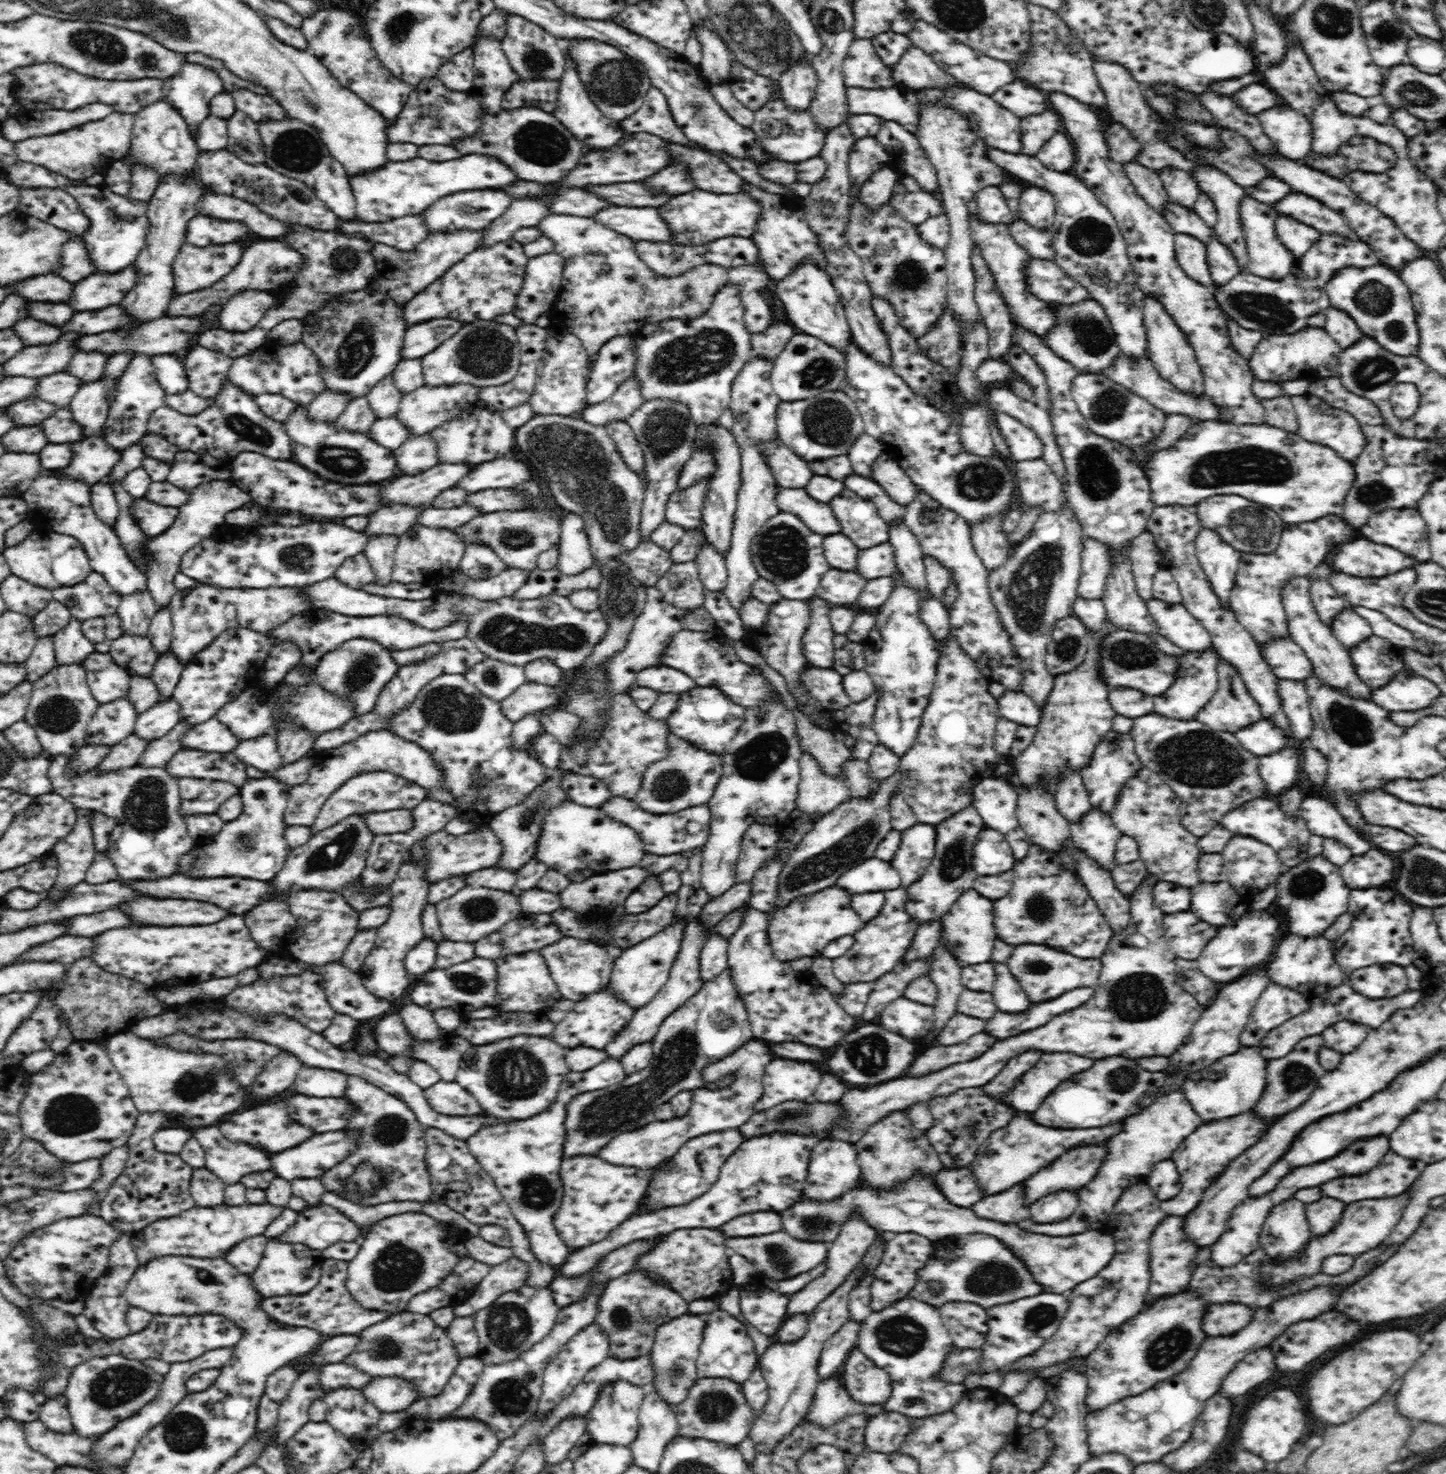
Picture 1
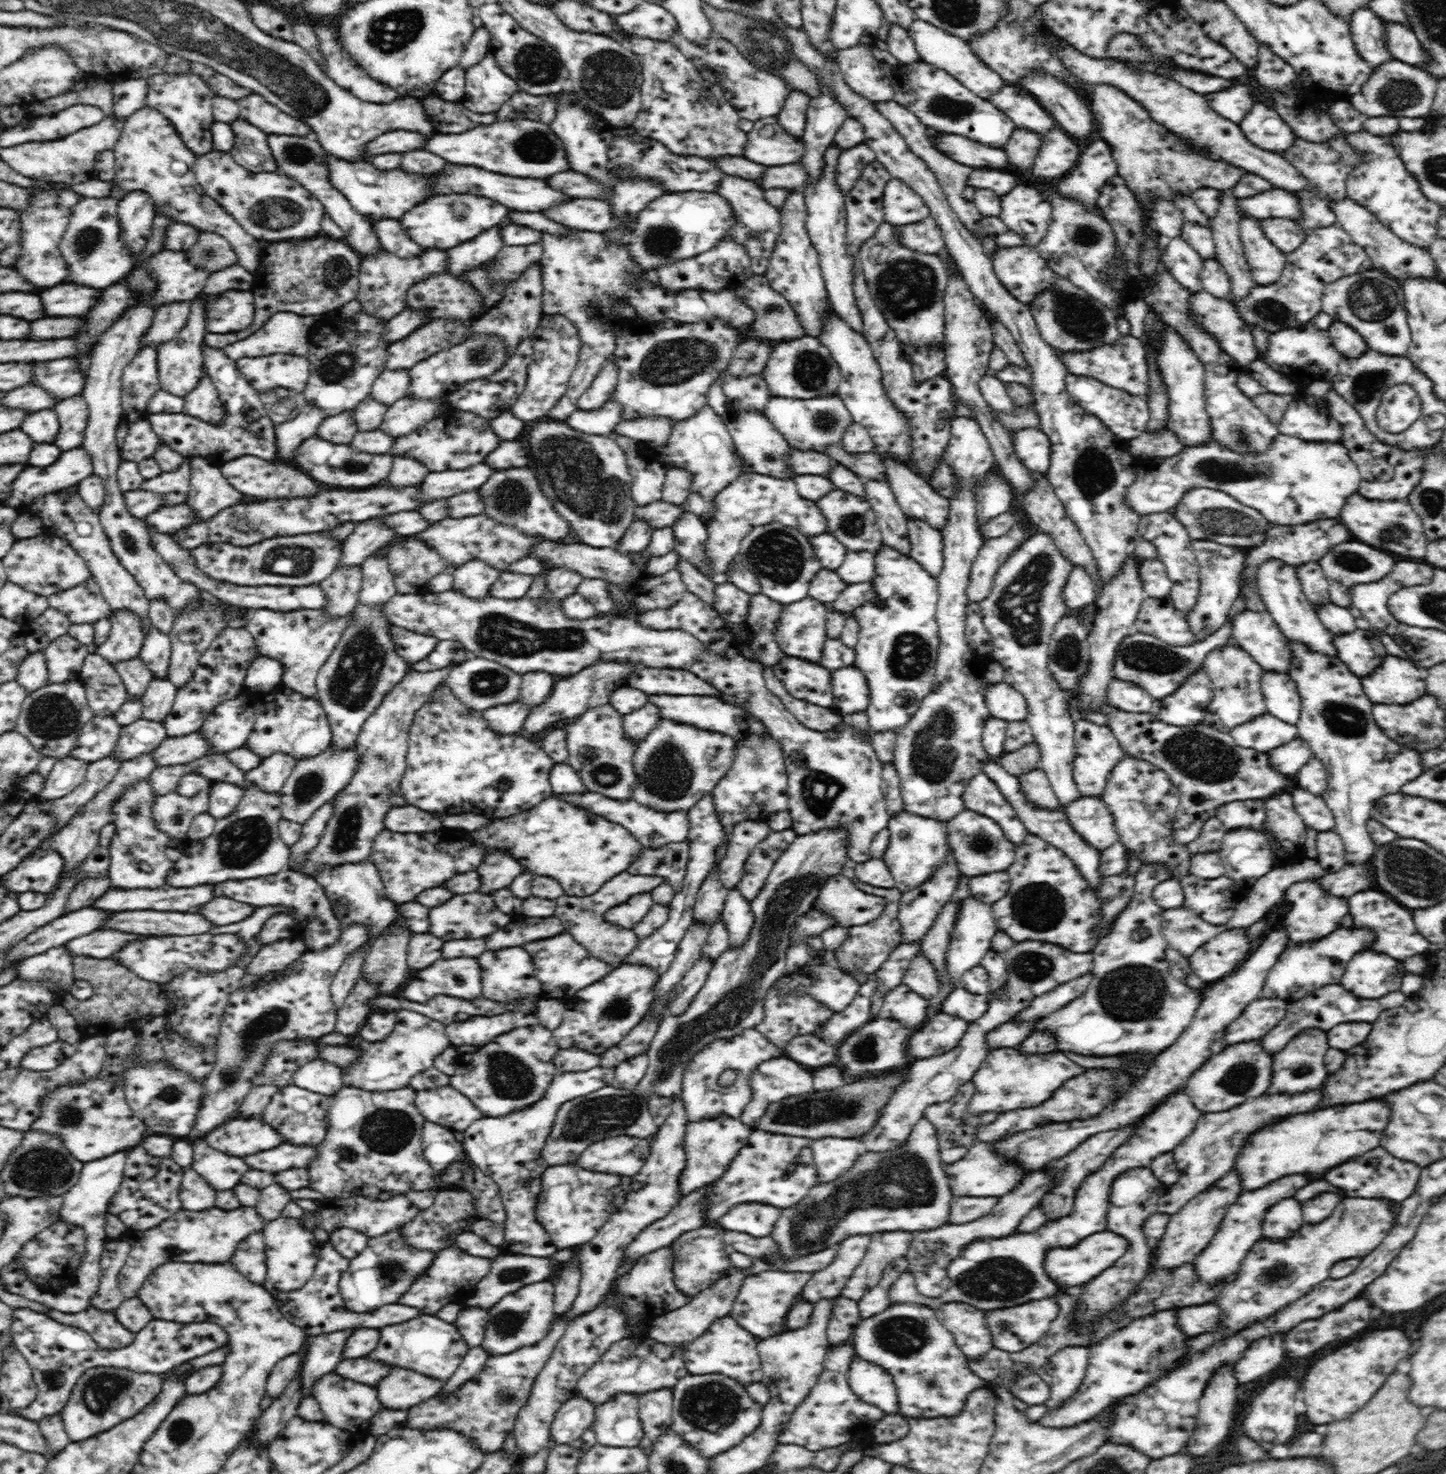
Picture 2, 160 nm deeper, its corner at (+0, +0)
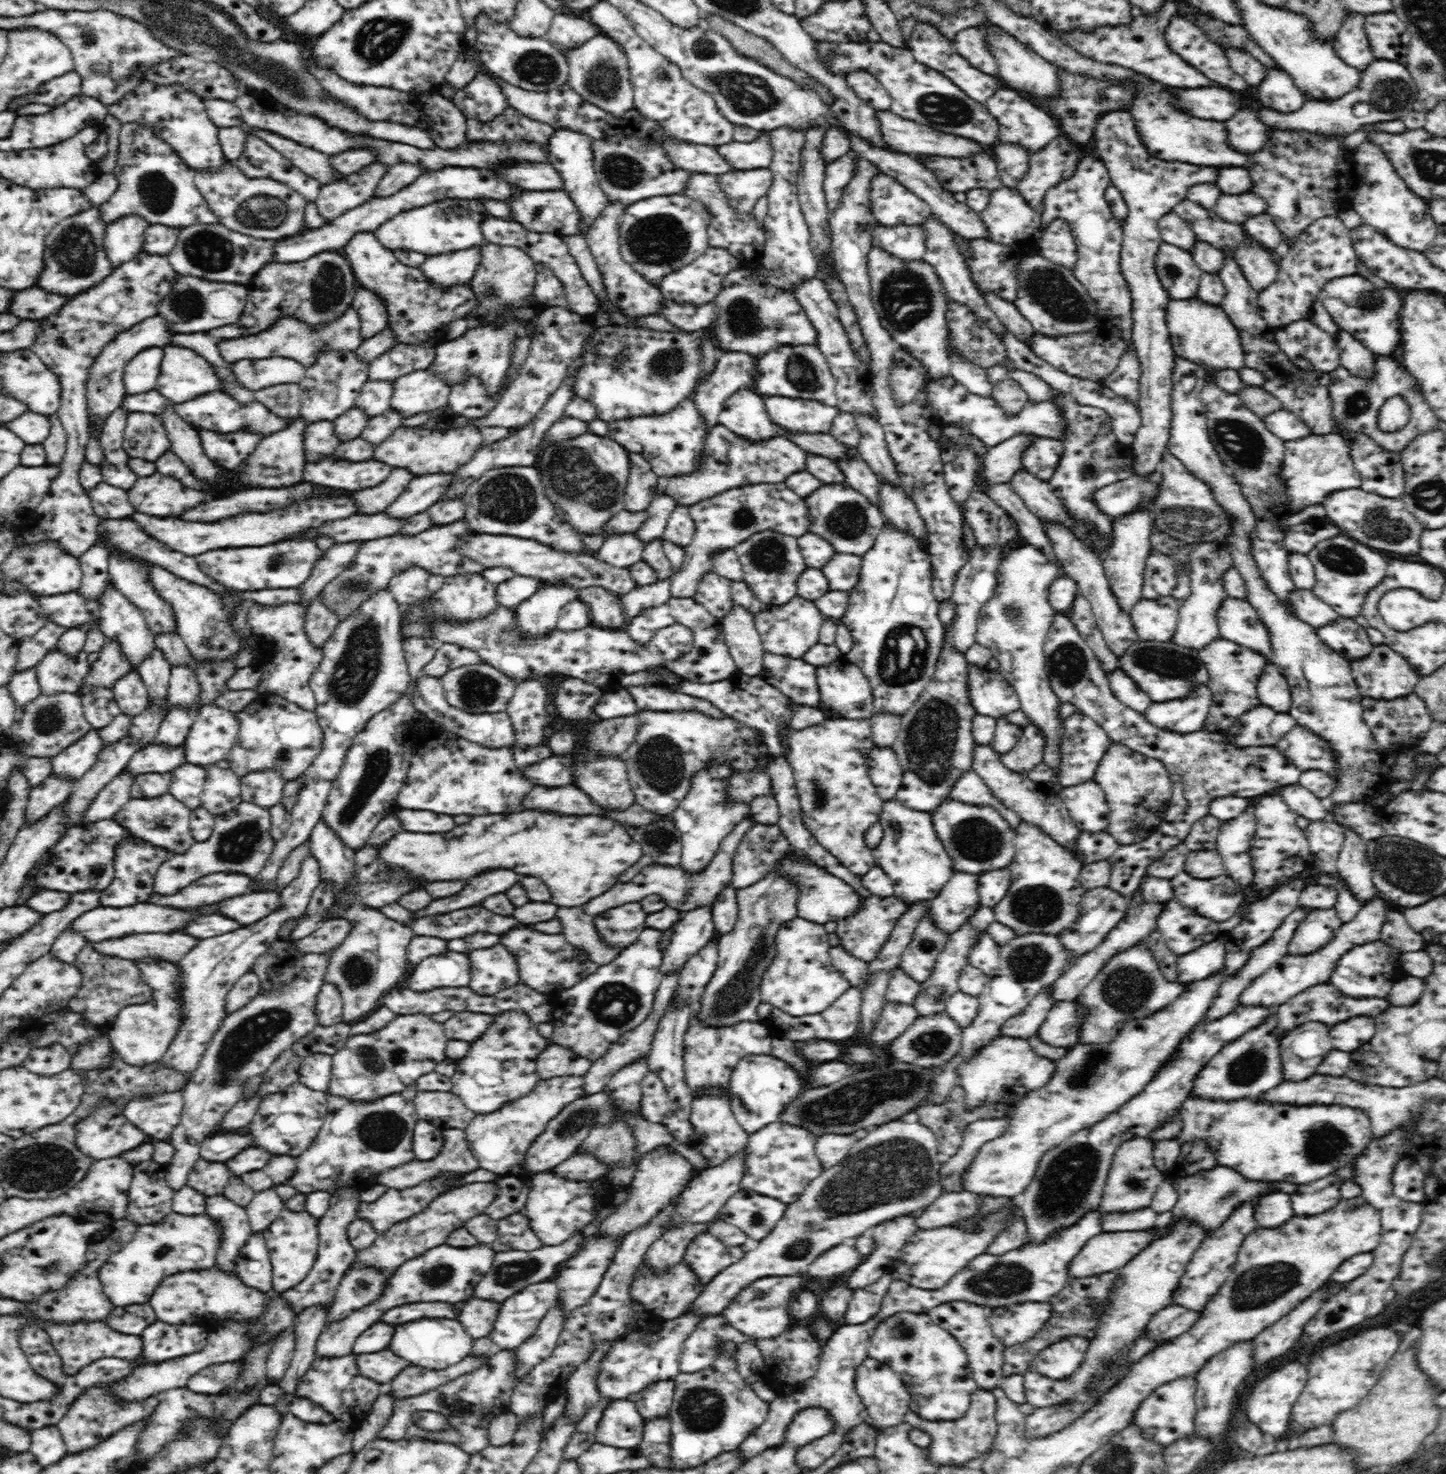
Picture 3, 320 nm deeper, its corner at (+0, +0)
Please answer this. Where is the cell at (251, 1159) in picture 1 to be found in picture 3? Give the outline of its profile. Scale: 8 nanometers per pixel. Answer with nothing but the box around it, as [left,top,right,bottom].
[187,1156,230,1196]

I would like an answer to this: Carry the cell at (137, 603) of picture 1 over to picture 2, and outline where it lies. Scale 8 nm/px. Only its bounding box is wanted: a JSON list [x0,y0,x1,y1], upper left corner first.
[95,610,145,665]

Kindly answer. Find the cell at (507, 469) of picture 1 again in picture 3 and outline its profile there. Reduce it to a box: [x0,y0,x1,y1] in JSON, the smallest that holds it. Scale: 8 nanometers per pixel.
[385,473,451,518]

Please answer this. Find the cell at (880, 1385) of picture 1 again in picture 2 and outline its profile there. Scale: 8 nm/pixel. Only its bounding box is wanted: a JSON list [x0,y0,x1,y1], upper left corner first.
[848,1357,899,1415]

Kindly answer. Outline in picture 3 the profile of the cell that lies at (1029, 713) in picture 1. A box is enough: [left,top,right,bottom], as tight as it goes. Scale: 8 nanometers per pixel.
[968,664,1021,719]

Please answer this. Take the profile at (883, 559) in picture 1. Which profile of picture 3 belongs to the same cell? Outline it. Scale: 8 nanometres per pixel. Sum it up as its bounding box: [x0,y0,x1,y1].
[819,553,861,592]

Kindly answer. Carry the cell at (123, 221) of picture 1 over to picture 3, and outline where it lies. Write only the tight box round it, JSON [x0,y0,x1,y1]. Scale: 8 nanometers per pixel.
[36,205,114,297]

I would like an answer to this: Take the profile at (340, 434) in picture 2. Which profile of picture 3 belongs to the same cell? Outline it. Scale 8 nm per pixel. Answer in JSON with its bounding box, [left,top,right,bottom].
[303,421,340,462]

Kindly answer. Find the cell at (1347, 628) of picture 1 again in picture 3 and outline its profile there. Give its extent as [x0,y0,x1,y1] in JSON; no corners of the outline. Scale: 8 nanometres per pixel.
[1289,588,1340,629]

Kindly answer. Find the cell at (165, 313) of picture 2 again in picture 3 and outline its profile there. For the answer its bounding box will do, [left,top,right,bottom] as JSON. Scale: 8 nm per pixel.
[86,315,174,436]

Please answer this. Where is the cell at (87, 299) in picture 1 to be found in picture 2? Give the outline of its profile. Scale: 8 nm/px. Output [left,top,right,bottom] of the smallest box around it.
[40,283,102,317]

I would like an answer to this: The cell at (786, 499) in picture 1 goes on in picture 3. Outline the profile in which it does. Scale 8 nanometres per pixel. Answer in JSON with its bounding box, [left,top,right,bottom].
[669,482,810,598]

